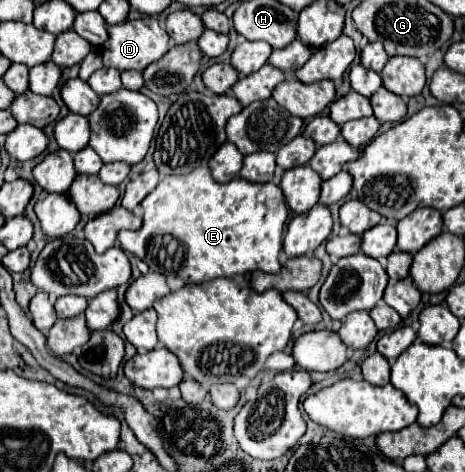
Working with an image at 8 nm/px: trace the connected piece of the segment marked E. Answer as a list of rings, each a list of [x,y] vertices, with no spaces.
[[[208,166],[196,168],[184,176],[166,176],[144,200],[144,224],[140,230],[122,230],[118,234],[120,246],[142,258],[150,270],[164,276],[180,276],[188,282],[208,282],[214,278],[234,278],[256,270],[276,274],[280,270],[278,254],[282,250],[286,204],[282,190],[274,182],[255,183],[244,178],[234,178],[226,184],[212,180]]]

